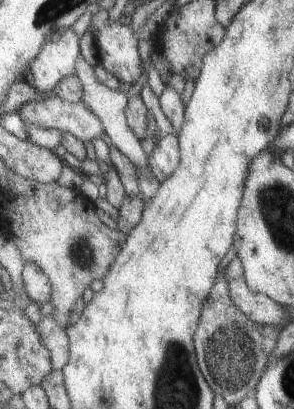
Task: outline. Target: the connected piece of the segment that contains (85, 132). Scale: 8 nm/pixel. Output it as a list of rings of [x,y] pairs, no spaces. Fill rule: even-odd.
[[[53,94],[46,99],[30,100],[18,109],[19,117],[28,125],[66,131],[84,143],[102,137],[104,126],[84,100],[71,102]]]

